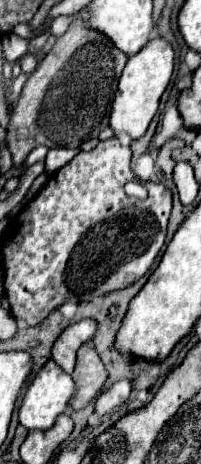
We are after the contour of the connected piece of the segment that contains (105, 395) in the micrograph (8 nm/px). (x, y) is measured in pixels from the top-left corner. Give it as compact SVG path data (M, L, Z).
M123 379L119 383L115 383L111 389L105 389L95 403L95 413L97 415L105 415L109 411L113 411L115 407L121 407L131 395L131 381Z

